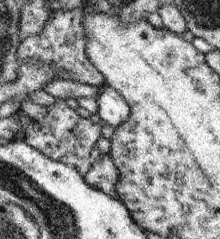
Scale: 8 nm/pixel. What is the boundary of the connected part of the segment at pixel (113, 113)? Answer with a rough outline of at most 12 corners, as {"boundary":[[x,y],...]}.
{"boundary":[[103,84],[96,115],[118,127],[131,115],[128,103],[110,85]]}

